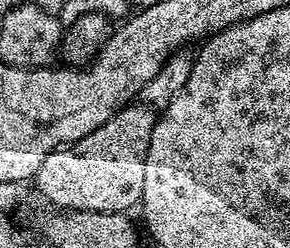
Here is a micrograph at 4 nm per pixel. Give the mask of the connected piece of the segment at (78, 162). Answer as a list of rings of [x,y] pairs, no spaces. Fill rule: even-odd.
[[[149,106],[123,107],[88,137],[48,153],[36,176],[38,191],[46,198],[43,200],[67,211],[126,213],[129,207],[137,208],[144,193],[144,161],[155,122],[155,112]]]

